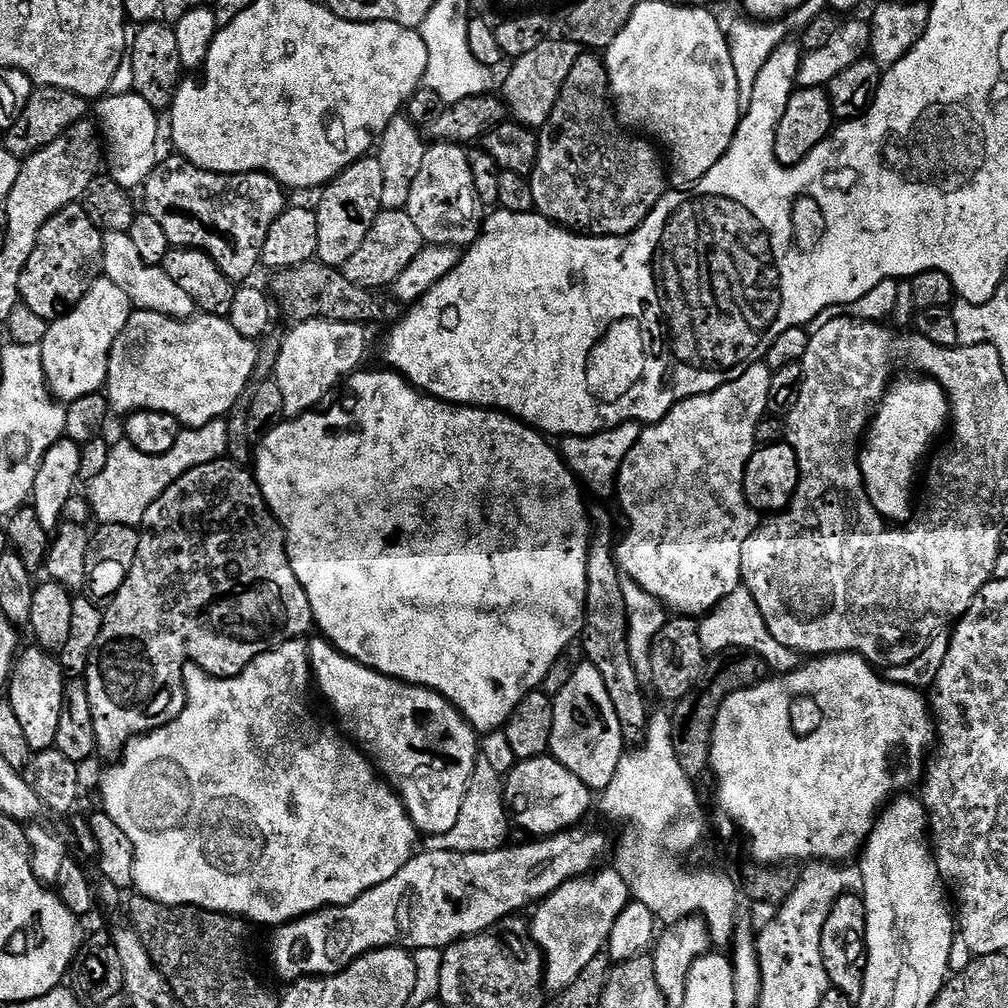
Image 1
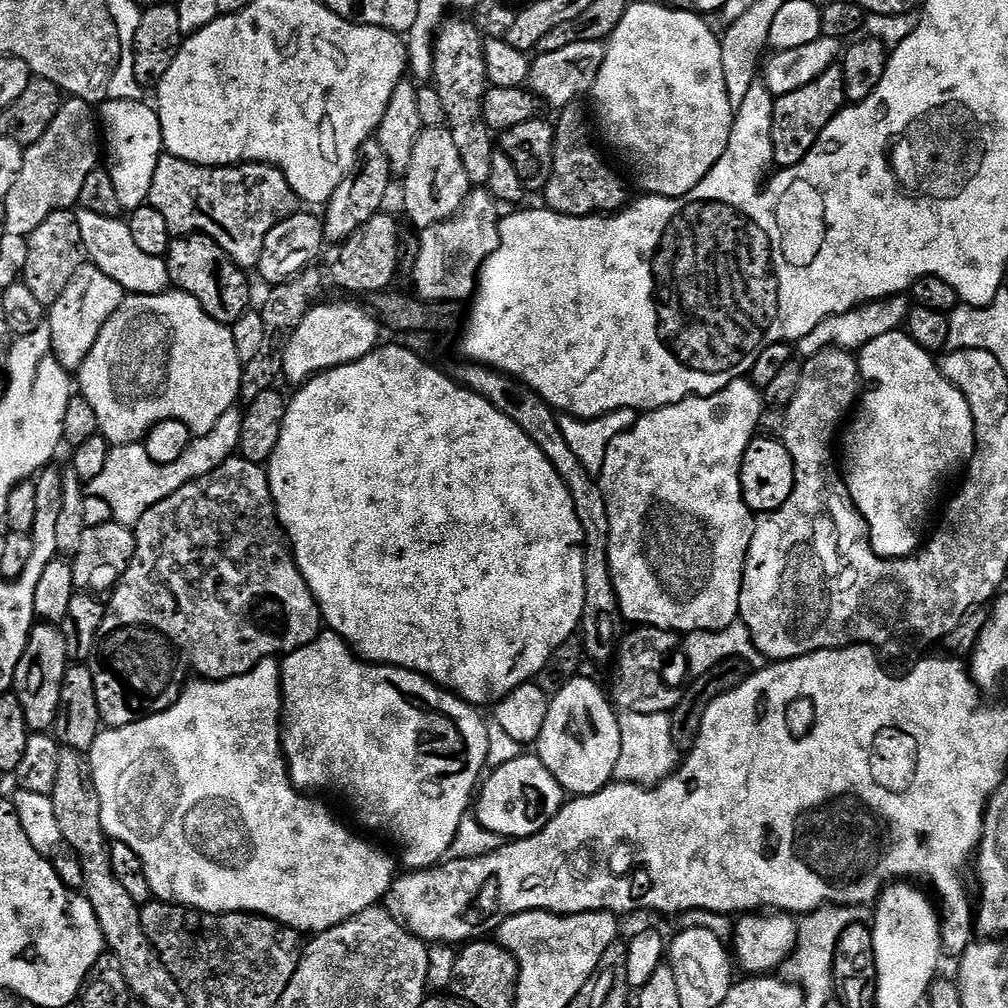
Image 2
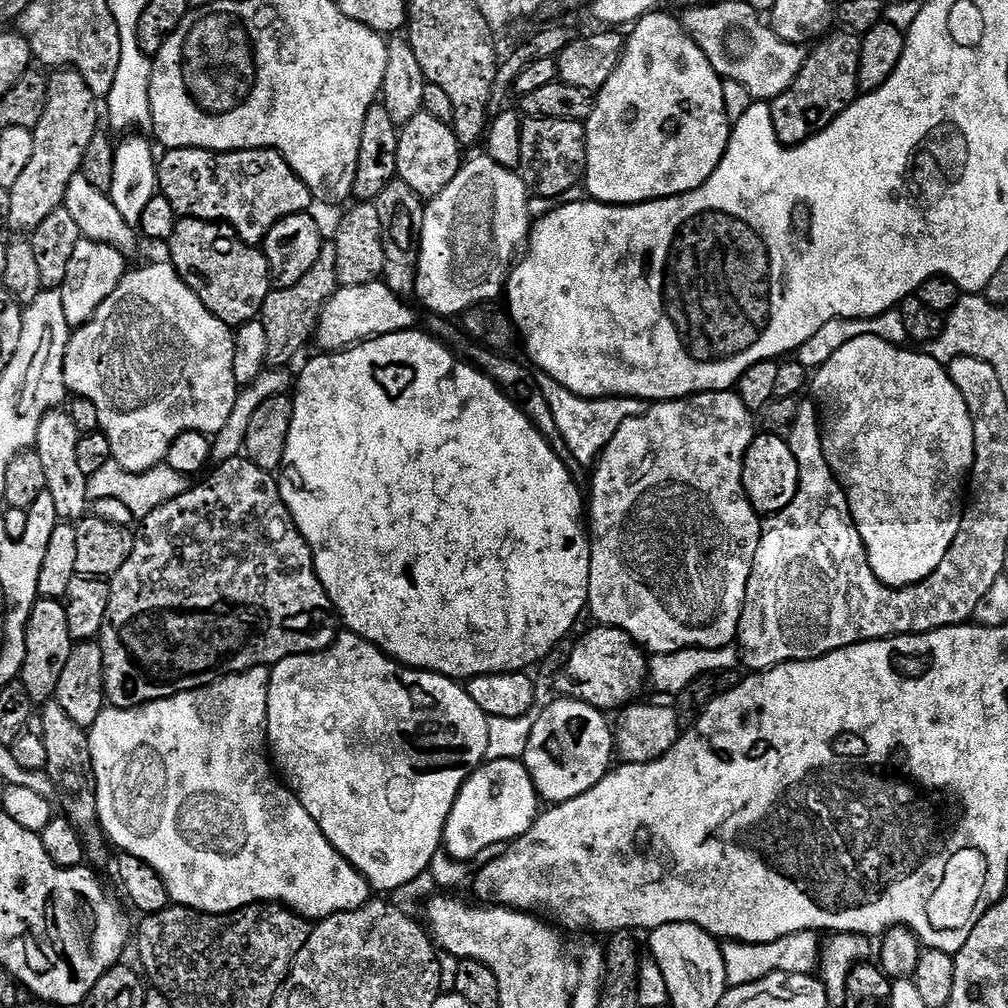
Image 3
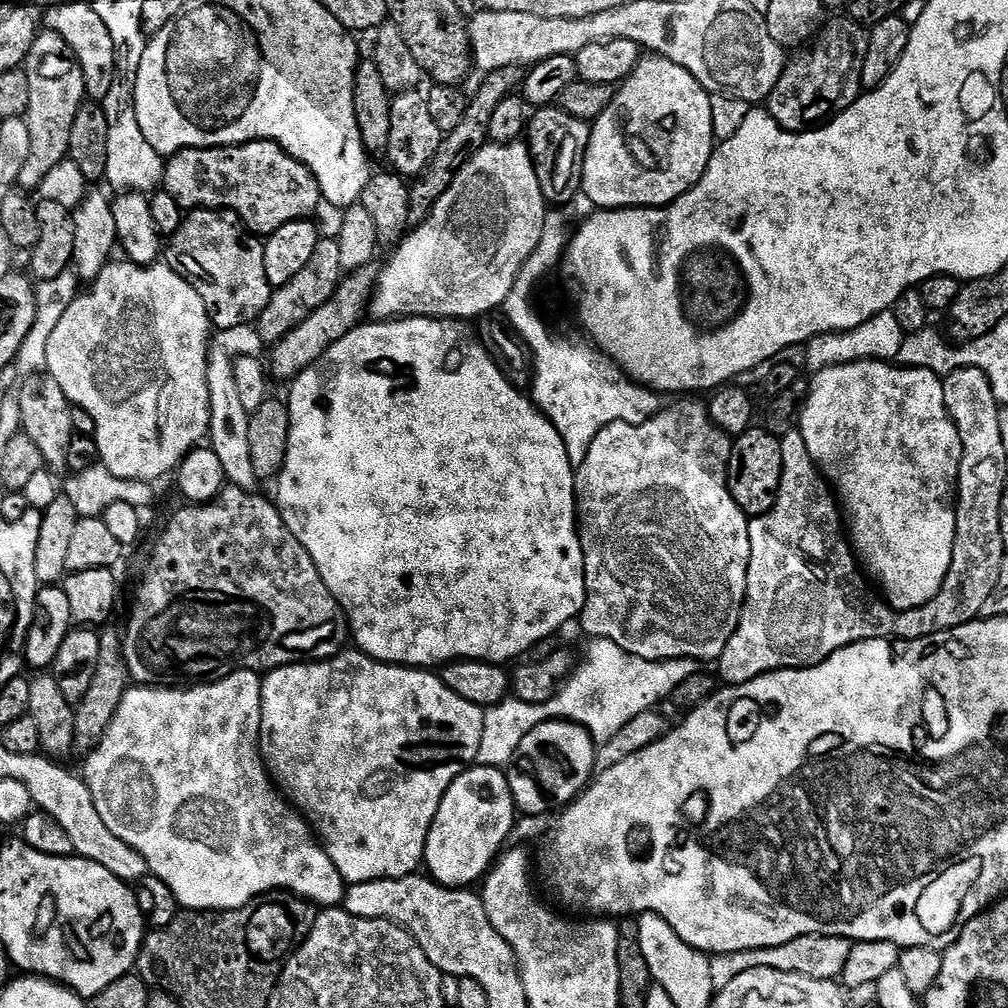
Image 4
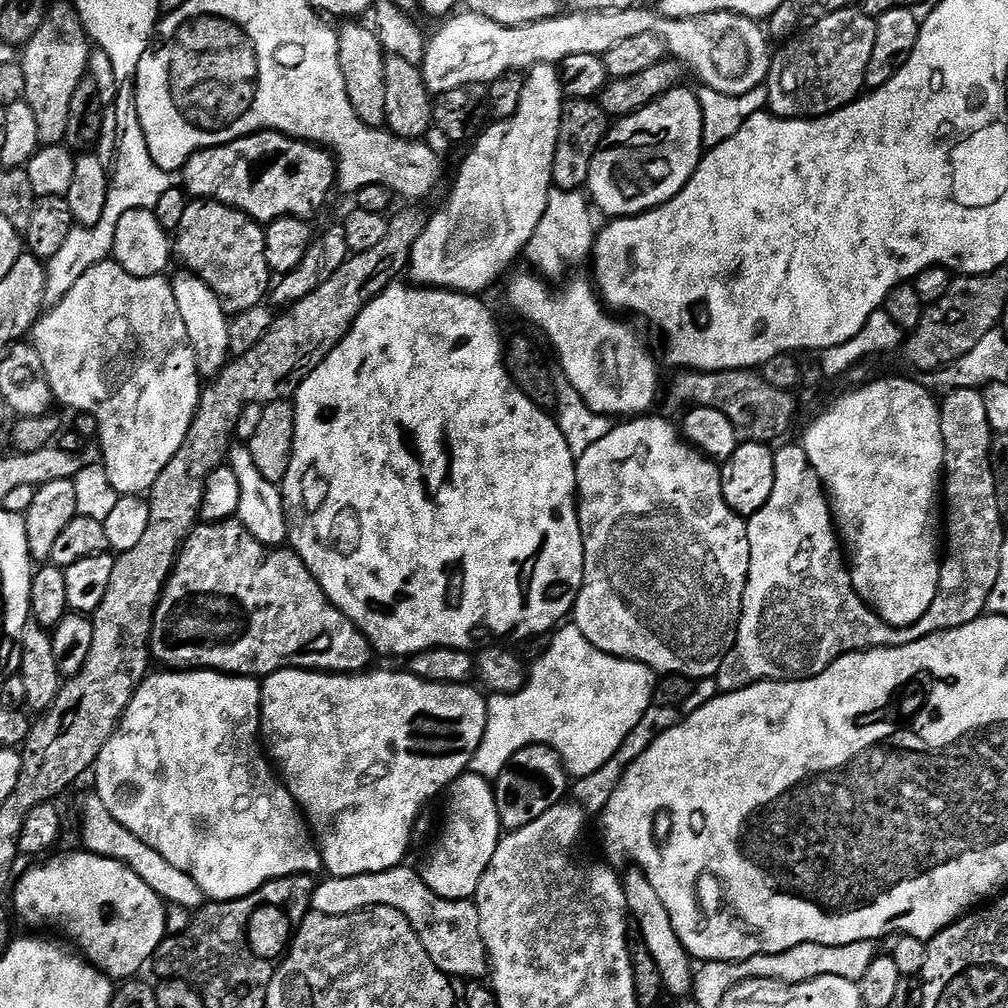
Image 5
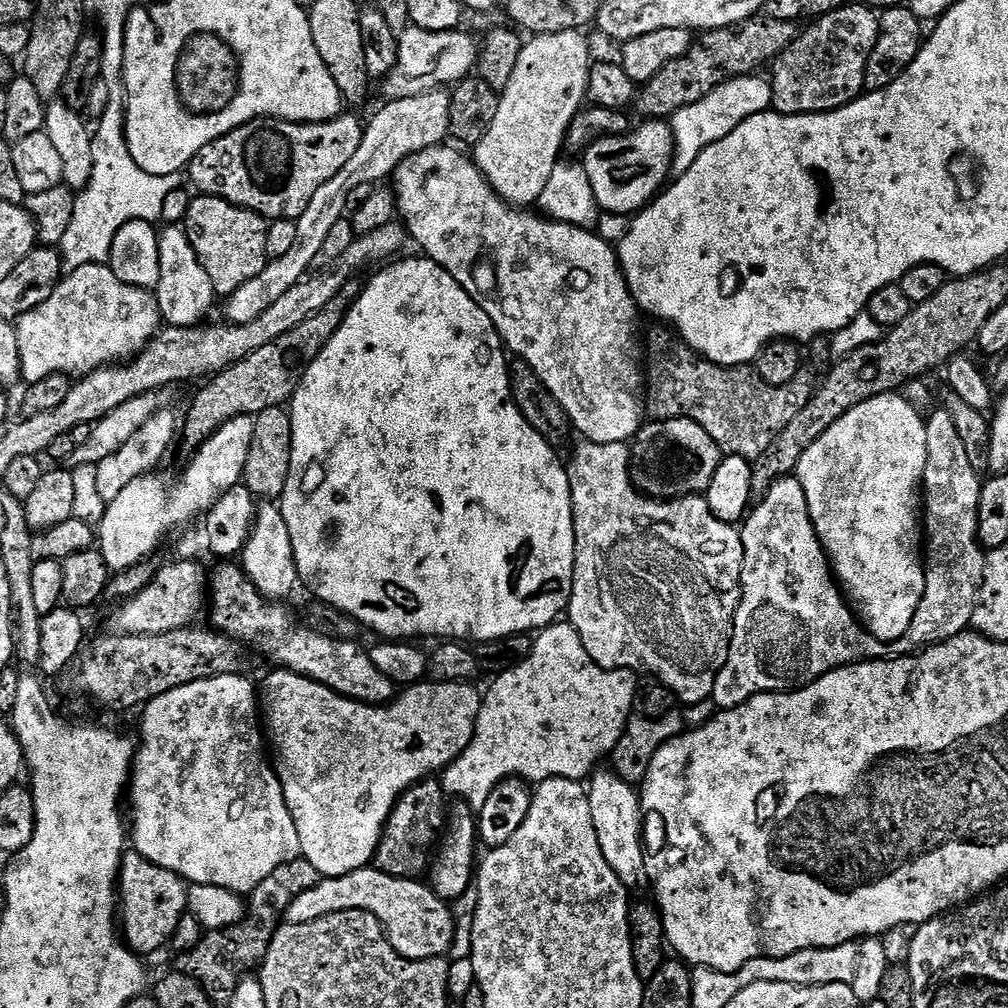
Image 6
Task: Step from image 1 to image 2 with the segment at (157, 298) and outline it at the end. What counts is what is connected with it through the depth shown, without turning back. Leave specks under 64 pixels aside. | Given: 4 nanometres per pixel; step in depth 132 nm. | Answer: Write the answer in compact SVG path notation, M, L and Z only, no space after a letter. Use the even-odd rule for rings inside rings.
M83 210L77 211L76 217L78 218L78 226L82 230L82 242L87 259L95 264L98 270L102 270L102 274L110 274L110 278L114 278L114 282L118 282L118 286L122 286L125 293L133 296L149 296L169 291L172 279L168 273L167 259L144 253L134 242L134 237L130 235L128 225L123 219L106 218L102 214L90 214Z

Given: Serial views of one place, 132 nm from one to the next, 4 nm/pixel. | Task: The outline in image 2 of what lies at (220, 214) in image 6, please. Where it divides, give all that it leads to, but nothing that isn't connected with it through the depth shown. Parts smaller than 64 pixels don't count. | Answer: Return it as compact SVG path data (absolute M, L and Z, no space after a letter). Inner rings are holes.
M182 236L173 239L166 257L172 284L190 294L220 324L236 324L238 318L249 311L252 288L248 285L249 273L239 268L209 236Z

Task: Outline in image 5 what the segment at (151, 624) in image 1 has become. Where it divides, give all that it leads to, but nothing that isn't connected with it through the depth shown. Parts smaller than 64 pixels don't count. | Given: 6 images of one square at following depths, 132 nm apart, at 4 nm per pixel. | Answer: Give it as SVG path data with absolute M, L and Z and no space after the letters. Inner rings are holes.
M233 518L217 524L197 523L186 538L152 619L150 656L168 670L211 670L263 678L284 668L329 674L363 672L371 665L374 649L358 625L328 601L300 556L284 546L267 548Z

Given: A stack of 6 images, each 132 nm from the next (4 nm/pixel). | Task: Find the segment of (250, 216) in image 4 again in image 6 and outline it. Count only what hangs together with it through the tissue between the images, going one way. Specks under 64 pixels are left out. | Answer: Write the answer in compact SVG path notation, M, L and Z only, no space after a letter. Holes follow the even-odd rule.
M348 115L321 124L292 124L271 118L243 124L194 154L186 169L187 175L192 175L191 187L205 196L217 196L239 208L248 208L269 221L296 221L310 206L315 192L326 186L362 146L364 124Z

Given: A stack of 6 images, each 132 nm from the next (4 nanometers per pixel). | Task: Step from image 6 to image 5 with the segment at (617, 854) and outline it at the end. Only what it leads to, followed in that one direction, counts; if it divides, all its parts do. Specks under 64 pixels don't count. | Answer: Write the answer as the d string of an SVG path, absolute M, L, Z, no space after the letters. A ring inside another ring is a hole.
M635 866L629 867L629 869L628 873L623 873L622 883L628 899L631 919L640 928L644 945L650 950L650 958L654 958L654 962L662 974L664 988L672 991L676 996L687 997L692 991L694 961L682 946L678 936L674 934L674 926L666 914L666 906L662 906L654 886L650 886L648 875Z

